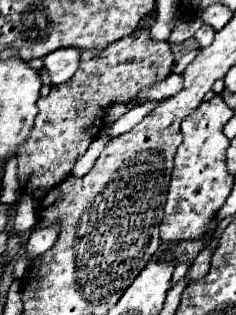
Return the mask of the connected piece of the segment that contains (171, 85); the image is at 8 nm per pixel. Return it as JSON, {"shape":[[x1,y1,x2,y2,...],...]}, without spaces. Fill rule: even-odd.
{"shape":[[171,73,169,79,163,79,157,83,157,87,147,87,137,95,137,99,131,99,131,103,147,103,147,101,163,101,167,97,173,97,183,87,182,74]]}

